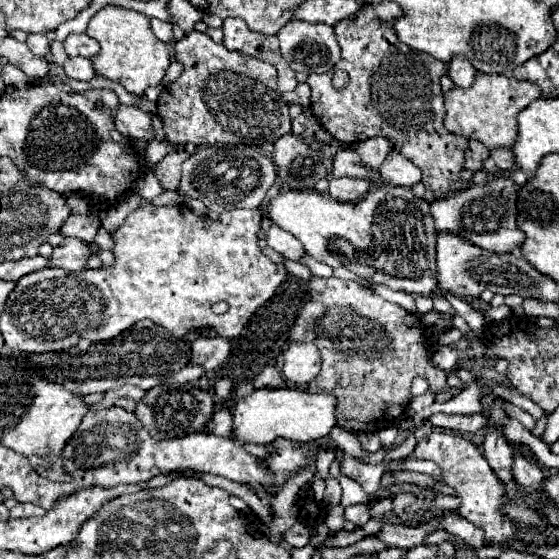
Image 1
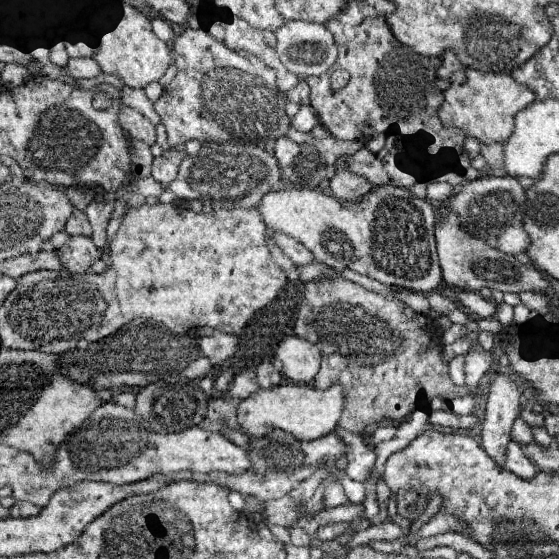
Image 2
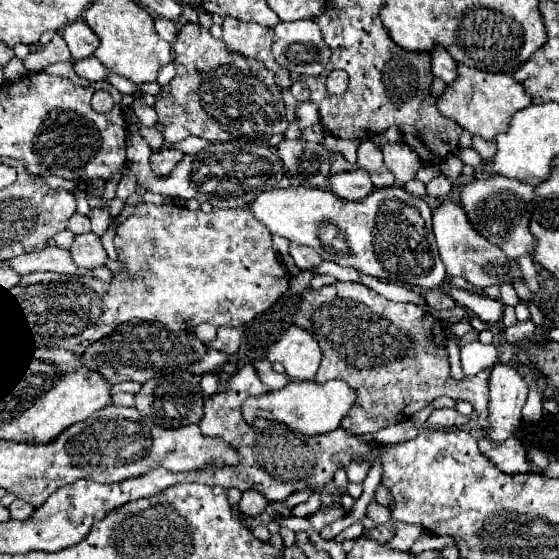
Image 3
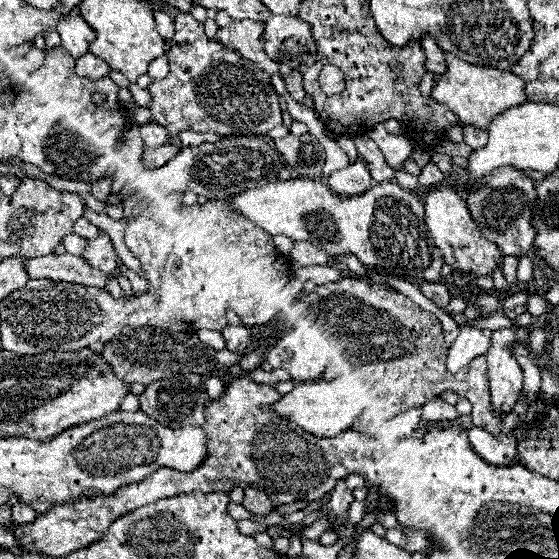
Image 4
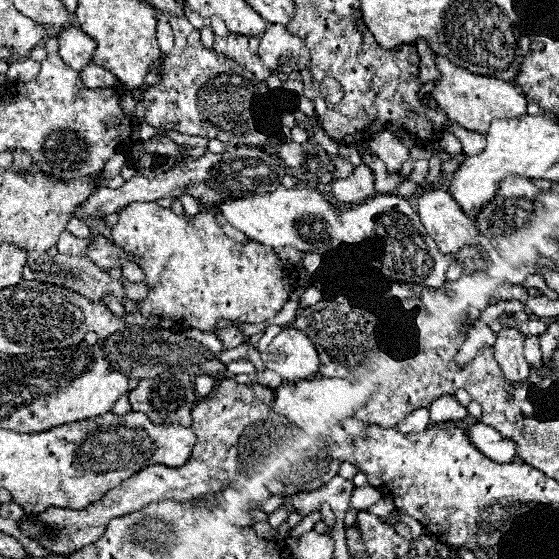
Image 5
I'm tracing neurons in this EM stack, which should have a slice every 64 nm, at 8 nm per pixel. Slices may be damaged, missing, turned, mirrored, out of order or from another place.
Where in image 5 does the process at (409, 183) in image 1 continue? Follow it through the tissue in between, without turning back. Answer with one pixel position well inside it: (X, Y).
(386, 145)

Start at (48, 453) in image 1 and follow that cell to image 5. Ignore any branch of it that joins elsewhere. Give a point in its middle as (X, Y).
(33, 393)

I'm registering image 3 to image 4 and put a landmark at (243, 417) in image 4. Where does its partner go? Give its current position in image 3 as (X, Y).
(239, 412)

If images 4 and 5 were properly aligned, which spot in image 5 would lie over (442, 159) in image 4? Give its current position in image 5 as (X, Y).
(442, 169)

